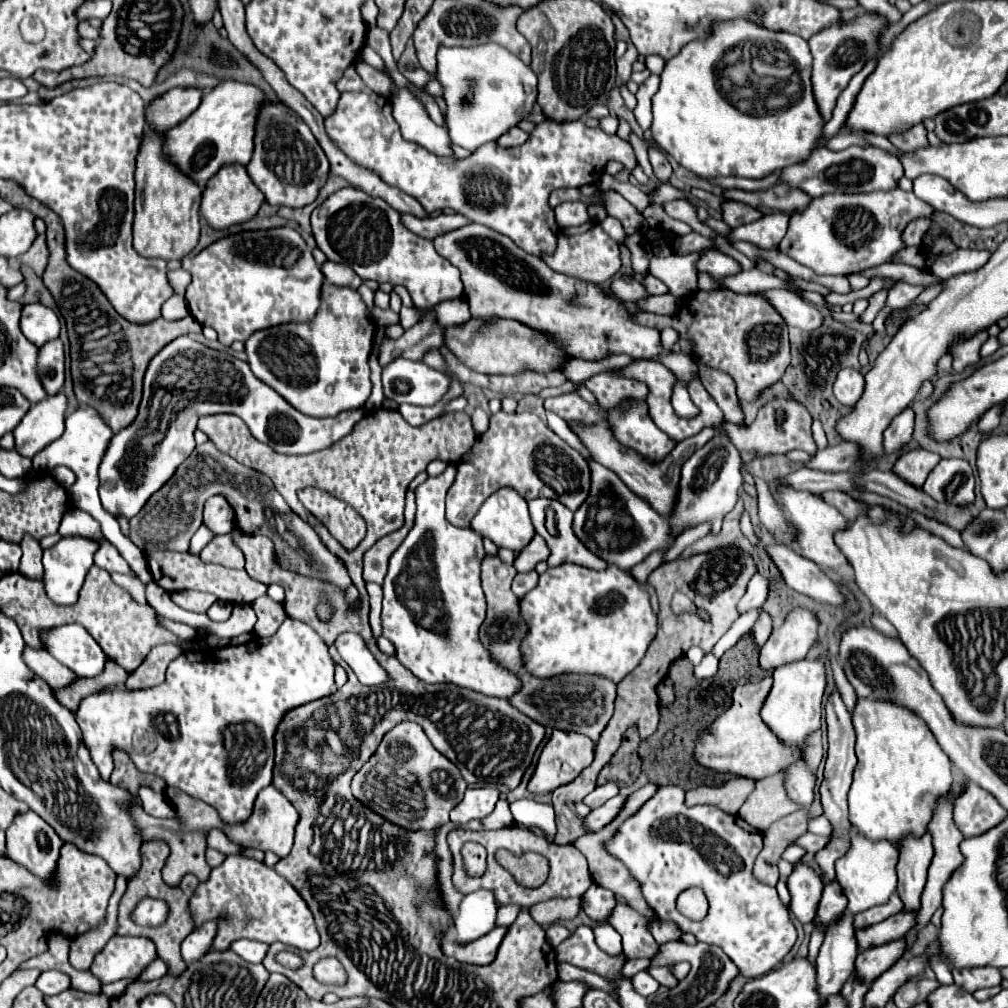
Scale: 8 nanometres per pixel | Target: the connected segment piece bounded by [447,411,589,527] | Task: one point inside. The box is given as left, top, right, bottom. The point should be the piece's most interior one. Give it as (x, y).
(518, 450)

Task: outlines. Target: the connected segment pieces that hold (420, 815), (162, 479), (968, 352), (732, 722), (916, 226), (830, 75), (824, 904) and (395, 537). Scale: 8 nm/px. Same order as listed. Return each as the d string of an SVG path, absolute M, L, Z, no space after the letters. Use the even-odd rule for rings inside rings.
M403 721L383 737L375 755L353 777L351 789L363 805L371 807L391 823L405 829L435 829L449 823L449 813L461 803L467 783L461 771L431 745L419 725Z
M187 335L167 343L149 363L143 379L143 401L137 419L113 436L101 463L99 495L103 507L111 515L135 517L147 499L157 493L171 477L173 471L193 453L193 433L197 419L209 413L233 413L245 421L251 435L283 455L305 455L321 451L341 441L355 423L363 419L365 409L343 411L337 417L317 419L305 417L293 409L279 393L259 381L247 361L235 359L227 353L209 349ZM159 431L161 439L145 451L137 445L141 433ZM135 453L135 455L131 455Z
M977 333L973 339L969 341L963 341L963 343L957 343L953 349L951 349L951 355L953 355L953 369L957 373L965 371L965 367L969 365L975 365L979 361L979 347L987 341L987 333Z
M765 677L759 683L745 683L733 689L731 707L721 717L717 717L715 723L709 727L709 731L701 735L701 739L697 741L695 759L701 765L721 773L735 773L757 781L767 775L775 775L777 771L785 769L789 763L795 763L801 757L801 751L797 747L789 747L781 743L781 739L773 735L773 731L765 725L765 721L759 715L771 691L771 685L773 679Z
M915 219L907 225L907 229L903 231L903 241L909 247L919 247L921 245L921 237L931 229L933 221L931 219Z
M865 11L863 15L857 15L853 21L845 21L843 25L833 25L809 39L811 55L813 55L813 93L819 105L819 111L825 121L831 119L831 111L835 107L835 101L839 93L847 87L849 79L863 69L863 65L871 59L877 59L881 55L881 43L879 33L889 27L889 21L881 13Z
M835 879L833 883L825 885L823 897L819 903L819 911L817 911L817 917L813 923L827 927L829 923L833 923L833 919L837 919L841 913L845 913L845 907L847 907L847 899L841 891L841 885Z
M407 491L407 505L404 508L404 525L395 531L389 533L385 539L379 539L367 553L365 553L365 563L363 563L363 579L373 581L373 583L383 583L383 577L387 573L387 563L393 551L401 545L401 541L407 537L415 521L415 493Z

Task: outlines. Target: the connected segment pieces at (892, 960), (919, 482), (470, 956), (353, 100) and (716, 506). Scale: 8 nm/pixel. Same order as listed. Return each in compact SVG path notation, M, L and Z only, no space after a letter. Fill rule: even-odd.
M905 937L897 941L889 941L871 949L865 949L857 955L857 973L865 983L871 983L877 975L885 973L889 967L893 967L907 951Z
M911 449L907 453L903 453L895 465L893 465L893 473L903 479L905 483L913 485L913 487L923 487L929 471L941 461L941 457L937 453L925 451L925 449Z
M495 927L487 935L471 941L471 943L455 943L455 941L443 941L443 953L449 957L455 957L461 963L471 963L471 965L489 965L497 949L507 933L507 927Z
M343 93L337 111L325 119L325 129L349 159L377 171L385 183L415 197L427 213L449 207L473 223L511 237L531 255L551 253L557 245L559 225L547 203L553 189L597 183L609 159L623 163L629 173L637 167L633 147L627 141L617 135L611 137L599 127L589 129L583 121L545 121L535 127L529 143L519 147L501 147L495 143L493 149L491 145L479 147L467 159L445 159L425 151L421 145L405 141L391 115L389 99L375 93Z
M713 437L705 447L697 449L681 467L681 481L677 491L677 503L673 513L669 515L671 535L697 527L701 523L709 523L712 533L718 533L723 525L723 517L735 507L739 499L739 487L743 485L741 477L741 457L739 451L729 443L727 437Z

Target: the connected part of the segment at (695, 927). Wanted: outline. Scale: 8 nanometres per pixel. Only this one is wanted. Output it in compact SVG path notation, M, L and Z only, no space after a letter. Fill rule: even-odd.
M659 787L657 795L651 797L631 819L627 819L621 825L619 833L607 843L609 853L621 859L637 877L647 903L653 907L661 921L675 921L681 931L693 933L697 941L721 947L747 979L761 977L779 967L797 939L797 931L793 927L793 921L789 919L787 907L777 895L777 889L763 885L753 877L753 863L761 853L761 847L763 835L759 829L751 827L739 815L729 815L713 805L687 807L685 791L681 787ZM689 887L699 887L707 895L709 911L703 921L691 921L683 917L675 907L677 895Z

